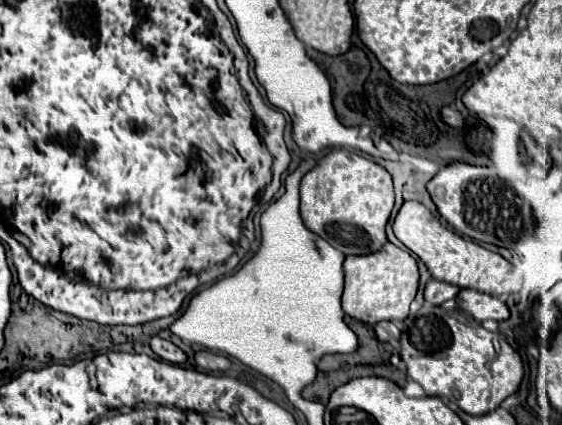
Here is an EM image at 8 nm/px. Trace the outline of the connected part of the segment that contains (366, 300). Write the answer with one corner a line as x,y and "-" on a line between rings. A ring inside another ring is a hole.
387,243
381,251
361,257
345,259
345,291
343,291
343,311
367,325
375,325
379,321
403,321
409,315
409,305
415,299
419,285
419,267
417,259
405,251

